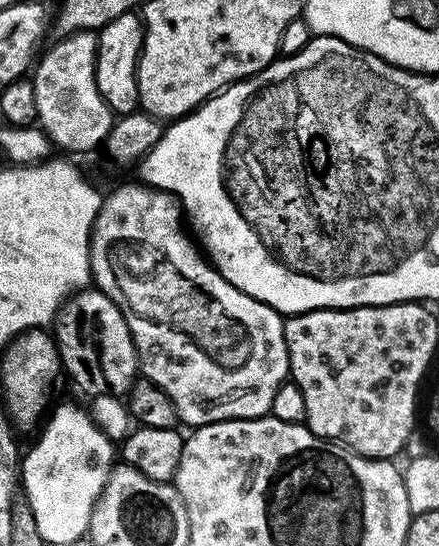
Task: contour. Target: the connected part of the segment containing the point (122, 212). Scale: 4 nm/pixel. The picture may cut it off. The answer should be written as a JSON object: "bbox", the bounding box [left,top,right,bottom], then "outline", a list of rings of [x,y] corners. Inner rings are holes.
{"bbox":[90,181,290,419],"outline":[[[135,181],[116,188],[110,196],[107,194],[102,200],[102,208],[99,209],[98,216],[94,219],[94,228],[90,230],[90,273],[93,286],[97,288],[104,281],[102,259],[106,259],[106,251],[114,243],[112,239],[120,239],[120,237],[134,237],[142,241],[146,239],[150,245],[158,247],[162,253],[156,255],[160,265],[174,271],[196,293],[202,291],[202,295],[206,297],[210,297],[212,293],[212,297],[220,301],[228,311],[236,313],[238,319],[244,319],[244,323],[250,327],[250,333],[256,335],[256,343],[260,345],[260,363],[248,365],[250,381],[254,381],[256,387],[240,399],[238,403],[240,411],[232,411],[232,413],[240,413],[240,419],[261,419],[269,412],[272,397],[276,397],[276,389],[287,382],[290,374],[288,349],[282,328],[283,316],[279,315],[276,309],[264,305],[259,299],[248,297],[248,293],[236,289],[236,285],[224,281],[221,273],[200,250],[199,244],[189,234],[186,236],[182,232],[182,223],[184,227],[184,212],[178,200],[167,191],[159,191]]]}

